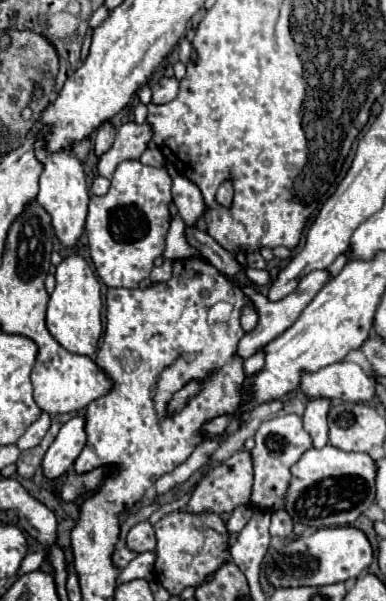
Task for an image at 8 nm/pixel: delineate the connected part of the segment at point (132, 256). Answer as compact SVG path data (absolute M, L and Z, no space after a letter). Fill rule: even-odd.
M126 160L118 166L112 186L108 194L104 196L92 196L90 206L88 206L88 218L86 218L86 234L88 234L88 244L90 244L90 254L94 268L101 280L108 288L138 288L140 280L150 276L150 270L154 266L154 260L162 256L164 252L164 242L168 234L168 204L172 200L170 194L170 174L162 168L154 166L144 166L138 160Z

